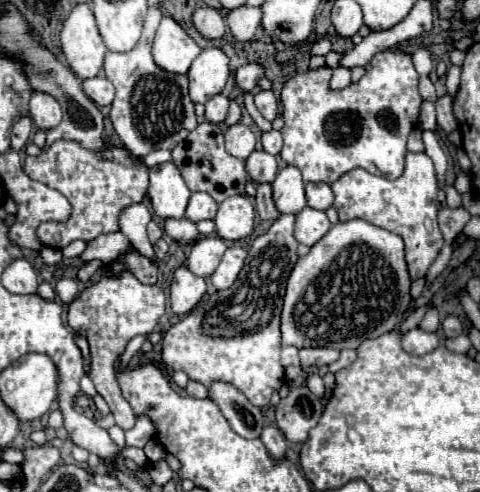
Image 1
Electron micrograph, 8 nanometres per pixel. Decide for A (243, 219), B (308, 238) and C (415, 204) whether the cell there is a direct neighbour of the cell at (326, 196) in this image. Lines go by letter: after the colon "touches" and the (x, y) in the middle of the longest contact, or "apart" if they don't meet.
A: apart
B: touches (315, 209)
C: touches (333, 195)

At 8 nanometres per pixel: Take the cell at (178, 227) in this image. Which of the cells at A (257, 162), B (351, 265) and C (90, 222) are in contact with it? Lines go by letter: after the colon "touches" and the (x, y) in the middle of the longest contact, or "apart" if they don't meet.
A: apart
B: apart
C: apart

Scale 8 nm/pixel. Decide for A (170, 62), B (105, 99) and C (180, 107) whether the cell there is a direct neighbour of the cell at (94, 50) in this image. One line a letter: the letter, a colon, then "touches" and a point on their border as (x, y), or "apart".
A: apart
B: touches (92, 77)
C: touches (103, 62)

